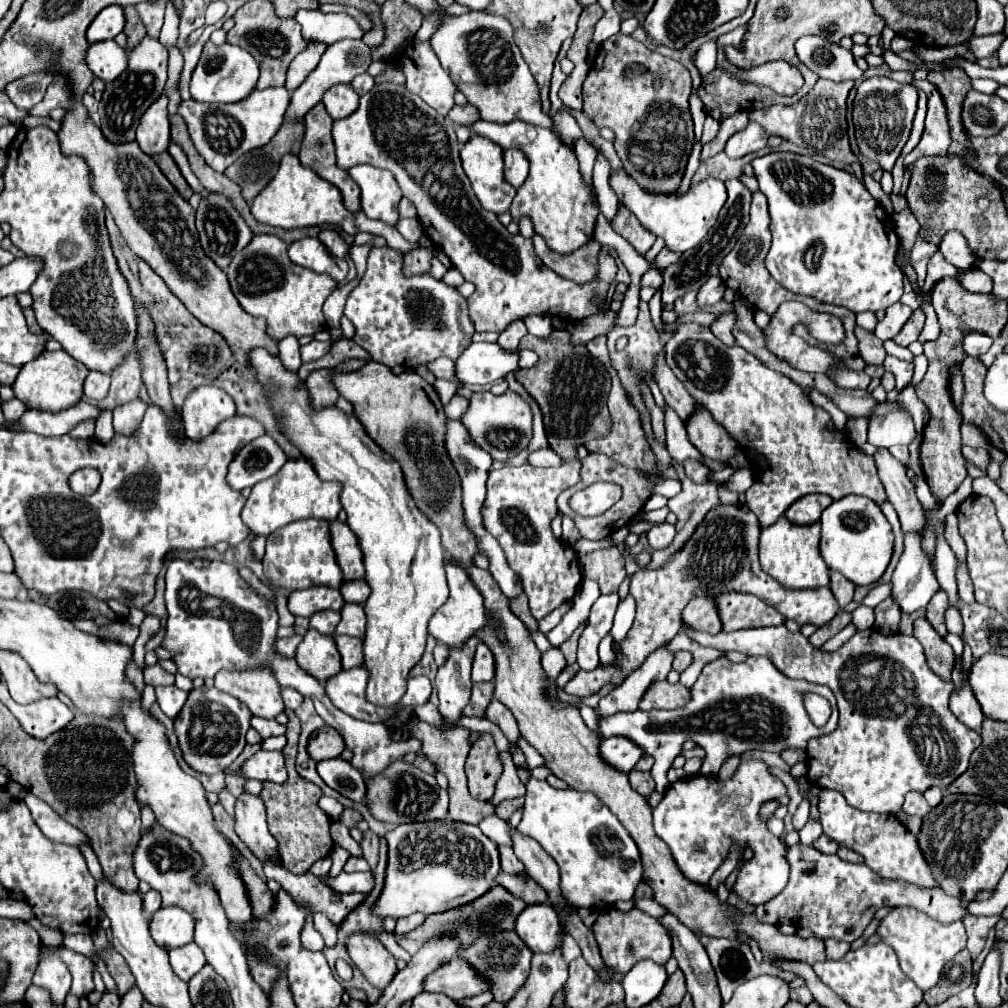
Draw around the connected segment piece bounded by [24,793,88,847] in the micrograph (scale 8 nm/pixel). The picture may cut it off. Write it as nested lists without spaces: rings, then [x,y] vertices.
[[[26,793],[24,803],[28,805],[36,825],[42,829],[42,833],[48,833],[46,837],[58,843],[68,843],[68,845],[80,845],[80,843],[88,843],[88,837],[84,833],[80,833],[74,825],[70,825],[68,821],[64,821],[50,805],[46,805],[44,801],[40,801],[36,795]]]

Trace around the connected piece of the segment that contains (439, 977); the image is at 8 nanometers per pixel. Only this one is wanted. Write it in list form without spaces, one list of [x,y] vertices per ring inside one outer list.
[[[452,959],[448,965],[440,965],[424,979],[424,991],[444,993],[452,999],[468,999],[482,991],[488,991],[490,983],[482,979],[466,961]]]

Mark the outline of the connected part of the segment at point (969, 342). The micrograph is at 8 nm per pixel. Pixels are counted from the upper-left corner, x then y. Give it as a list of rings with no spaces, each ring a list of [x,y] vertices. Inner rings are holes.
[[[970,333],[964,337],[964,353],[968,357],[980,357],[992,347],[992,339],[984,333]]]

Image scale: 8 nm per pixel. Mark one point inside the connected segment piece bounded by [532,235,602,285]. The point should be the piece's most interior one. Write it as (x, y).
(582, 266)

